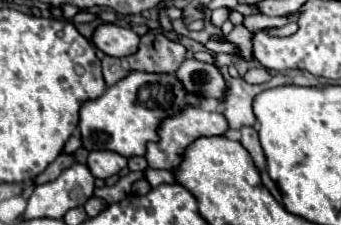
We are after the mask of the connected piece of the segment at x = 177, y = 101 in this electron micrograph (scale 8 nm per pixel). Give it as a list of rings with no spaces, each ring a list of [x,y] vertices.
[[[132,72],[124,80],[106,88],[106,92],[96,100],[84,100],[80,108],[80,138],[82,146],[92,150],[112,150],[126,158],[144,156],[146,142],[156,140],[156,130],[160,120],[168,114],[176,114],[186,104],[196,106],[198,96],[186,94],[182,84],[174,74],[148,74]]]

